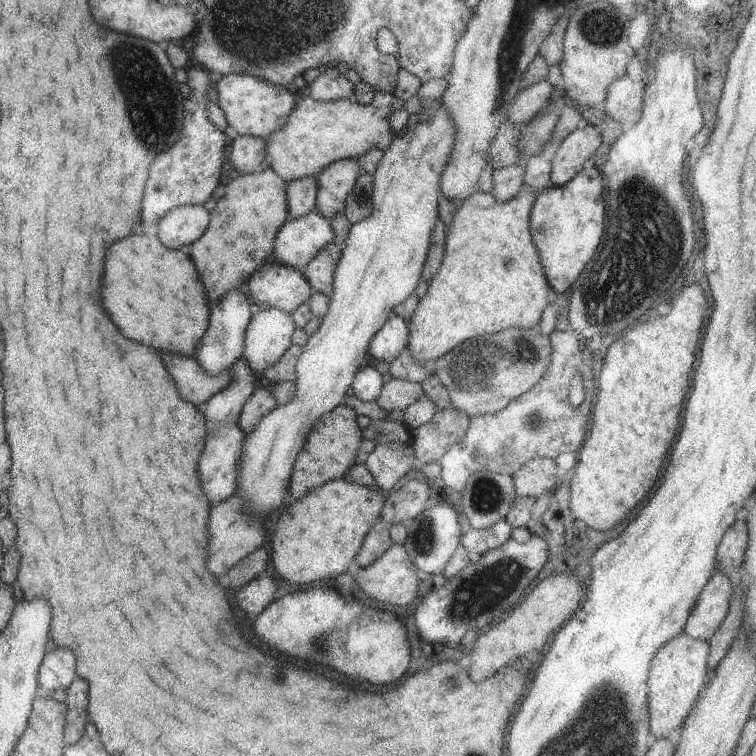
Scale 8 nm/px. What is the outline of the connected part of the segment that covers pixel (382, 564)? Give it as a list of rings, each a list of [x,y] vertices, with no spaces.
[[[391,544],[385,550],[385,554],[381,554],[375,562],[367,564],[367,568],[357,568],[357,570],[351,570],[349,574],[351,574],[353,582],[359,586],[359,590],[367,598],[371,598],[371,600],[375,600],[379,604],[387,602],[387,604],[395,604],[395,606],[405,606],[413,598],[417,598],[415,592],[417,592],[419,580],[415,578],[415,572],[417,572],[417,568],[411,564],[407,552],[403,550],[403,546]]]

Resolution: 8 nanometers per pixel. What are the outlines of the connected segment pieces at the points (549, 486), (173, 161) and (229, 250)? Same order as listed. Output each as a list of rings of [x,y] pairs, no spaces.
[[[531,458],[511,474],[511,480],[517,498],[537,498],[539,494],[549,496],[561,476],[551,458]]]
[[[189,64],[185,72],[187,72],[187,86],[191,88],[191,96],[189,100],[183,102],[183,122],[181,122],[179,138],[175,140],[175,144],[169,146],[169,150],[157,154],[155,160],[151,162],[149,178],[145,182],[143,198],[139,204],[139,224],[157,222],[171,208],[181,204],[203,204],[211,196],[213,188],[217,186],[221,176],[219,170],[223,168],[221,166],[223,158],[227,158],[225,146],[229,138],[221,130],[211,126],[211,122],[205,118],[203,112],[205,102],[209,100],[207,90],[211,88],[213,74],[207,74],[195,64]]]
[[[265,166],[249,174],[239,174],[221,188],[223,196],[209,210],[209,226],[195,244],[191,244],[189,258],[197,270],[199,280],[211,290],[205,290],[211,302],[217,302],[227,290],[249,280],[263,262],[271,260],[273,244],[279,228],[289,220],[287,214],[287,180]]]

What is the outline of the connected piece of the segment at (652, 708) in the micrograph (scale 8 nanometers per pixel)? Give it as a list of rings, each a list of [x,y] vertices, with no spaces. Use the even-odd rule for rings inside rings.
[[[685,632],[673,636],[653,654],[647,672],[647,718],[649,732],[655,740],[665,740],[671,730],[683,726],[707,682],[707,656],[709,644],[705,640],[695,640]]]

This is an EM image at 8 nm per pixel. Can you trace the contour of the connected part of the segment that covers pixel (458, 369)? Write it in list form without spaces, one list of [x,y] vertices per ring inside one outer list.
[[[535,324],[533,328],[507,328],[491,336],[467,340],[439,360],[429,362],[429,368],[447,390],[451,408],[473,418],[501,412],[509,402],[527,392],[547,372],[549,356],[549,336],[543,336]]]

